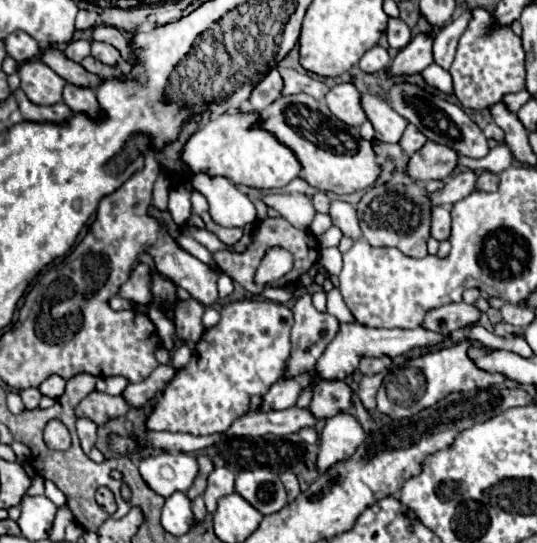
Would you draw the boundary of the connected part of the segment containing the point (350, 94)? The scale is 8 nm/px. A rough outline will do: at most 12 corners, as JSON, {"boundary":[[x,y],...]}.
{"boundary":[[336,84],[326,94],[330,112],[350,126],[366,120],[360,90]]}

